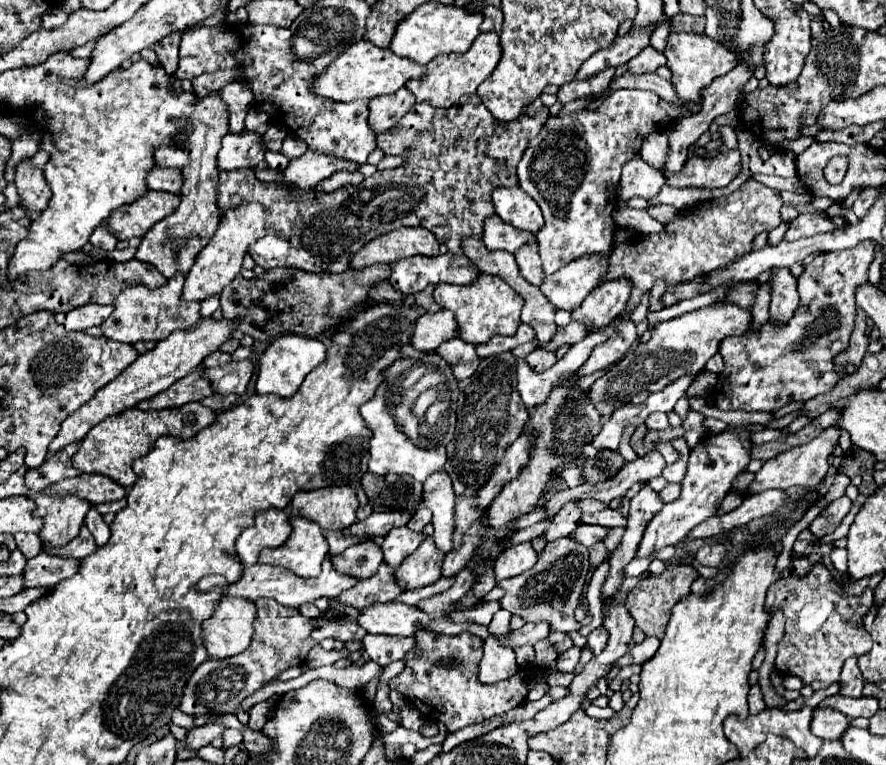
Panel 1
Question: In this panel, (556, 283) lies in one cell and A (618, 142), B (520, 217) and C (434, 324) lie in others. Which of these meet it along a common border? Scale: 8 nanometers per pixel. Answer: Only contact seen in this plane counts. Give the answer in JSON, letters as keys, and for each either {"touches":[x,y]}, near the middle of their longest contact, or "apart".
{"A":{"touches":[576,259]},"B":"apart","C":"apart"}

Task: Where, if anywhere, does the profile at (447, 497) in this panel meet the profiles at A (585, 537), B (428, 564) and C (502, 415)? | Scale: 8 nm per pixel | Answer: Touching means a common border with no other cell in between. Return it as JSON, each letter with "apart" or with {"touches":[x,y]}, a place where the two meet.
{"A":"apart","B":{"touches":[437,546]},"C":{"touches":[451,481]}}

